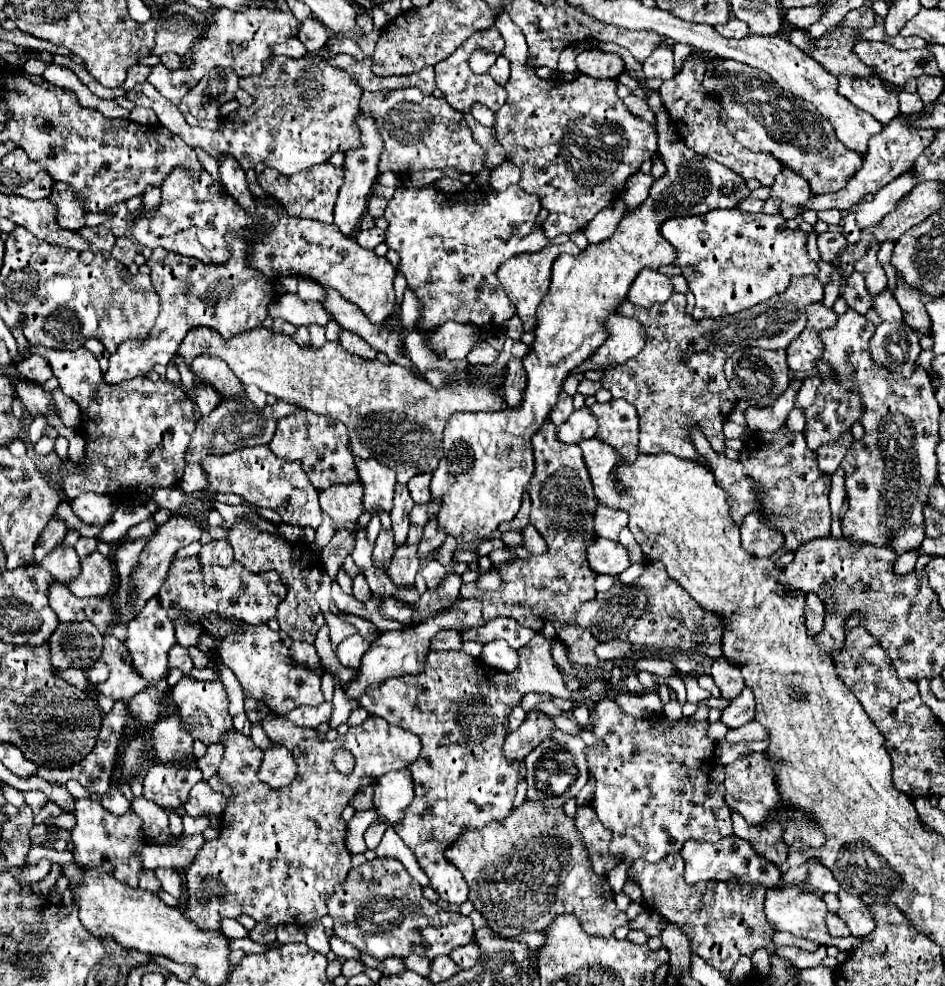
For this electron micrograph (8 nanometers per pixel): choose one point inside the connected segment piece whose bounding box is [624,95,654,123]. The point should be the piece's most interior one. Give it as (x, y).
(636, 106)

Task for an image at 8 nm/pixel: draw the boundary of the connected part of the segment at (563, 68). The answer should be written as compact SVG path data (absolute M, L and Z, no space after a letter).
M572 45L572 47L566 47L560 57L558 57L558 71L560 73L570 73L570 71L576 71L576 55L580 51L588 49L588 45Z

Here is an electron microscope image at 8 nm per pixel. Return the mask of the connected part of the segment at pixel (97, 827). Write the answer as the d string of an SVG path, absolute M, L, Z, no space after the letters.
M78 799L76 801L76 827L72 829L74 861L84 871L104 869L114 879L138 887L138 873L142 871L142 857L136 853L134 845L144 843L146 835L142 829L142 819L134 811L126 811L122 817L106 811L98 799Z

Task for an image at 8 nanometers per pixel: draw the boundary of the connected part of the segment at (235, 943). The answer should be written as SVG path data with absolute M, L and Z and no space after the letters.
M246 937L246 939L232 939L230 949L242 949L244 953L264 953L270 949L270 945L258 945L250 937Z

